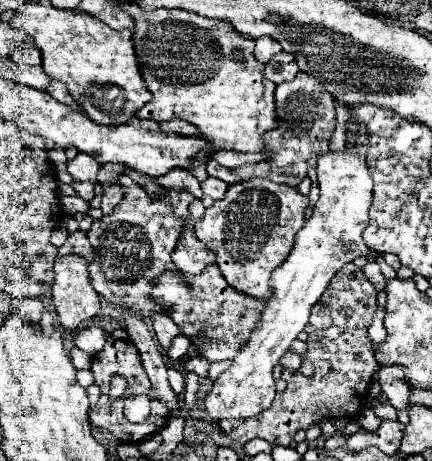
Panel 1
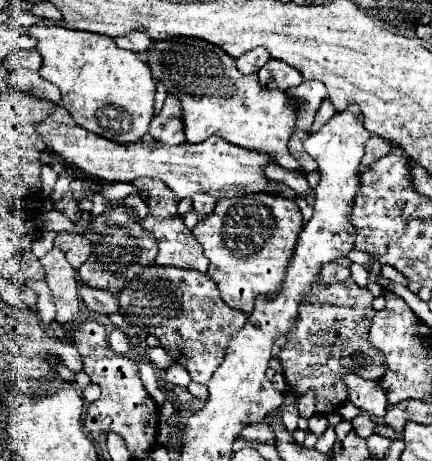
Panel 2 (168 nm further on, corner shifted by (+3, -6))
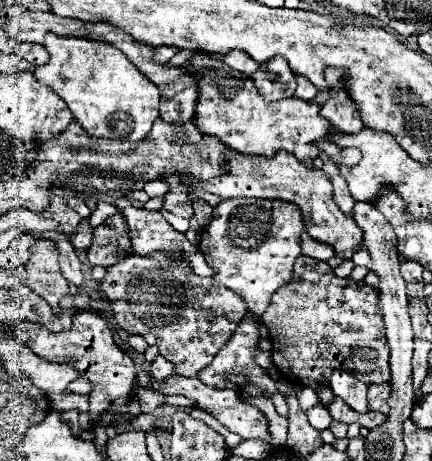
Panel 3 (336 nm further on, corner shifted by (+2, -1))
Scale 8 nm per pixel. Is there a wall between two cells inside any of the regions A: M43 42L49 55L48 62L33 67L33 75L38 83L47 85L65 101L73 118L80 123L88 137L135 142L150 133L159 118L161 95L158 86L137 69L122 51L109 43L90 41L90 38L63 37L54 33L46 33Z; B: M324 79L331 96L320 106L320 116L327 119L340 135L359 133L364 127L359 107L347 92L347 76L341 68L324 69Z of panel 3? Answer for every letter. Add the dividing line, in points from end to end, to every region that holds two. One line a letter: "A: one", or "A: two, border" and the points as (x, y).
A: one
B: one

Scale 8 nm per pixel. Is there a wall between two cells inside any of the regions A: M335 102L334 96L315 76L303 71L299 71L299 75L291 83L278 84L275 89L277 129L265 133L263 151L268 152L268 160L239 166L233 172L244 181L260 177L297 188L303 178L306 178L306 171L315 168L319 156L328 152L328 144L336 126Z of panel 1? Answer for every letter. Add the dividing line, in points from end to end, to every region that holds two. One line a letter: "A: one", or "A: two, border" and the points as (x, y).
A: one

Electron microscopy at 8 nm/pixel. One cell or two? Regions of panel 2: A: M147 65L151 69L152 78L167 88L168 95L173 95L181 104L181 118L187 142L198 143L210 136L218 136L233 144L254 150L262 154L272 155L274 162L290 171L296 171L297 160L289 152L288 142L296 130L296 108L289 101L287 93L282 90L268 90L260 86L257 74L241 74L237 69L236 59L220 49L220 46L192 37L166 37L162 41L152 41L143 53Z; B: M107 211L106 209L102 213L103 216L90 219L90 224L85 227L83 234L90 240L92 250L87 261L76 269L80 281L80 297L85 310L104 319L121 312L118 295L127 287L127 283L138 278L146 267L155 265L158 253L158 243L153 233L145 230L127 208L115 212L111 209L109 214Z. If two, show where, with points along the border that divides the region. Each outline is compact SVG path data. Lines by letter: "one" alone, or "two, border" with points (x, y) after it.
A: one
B: two, border (80, 285), (84, 284), (105, 290), (116, 297)

